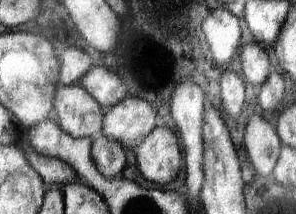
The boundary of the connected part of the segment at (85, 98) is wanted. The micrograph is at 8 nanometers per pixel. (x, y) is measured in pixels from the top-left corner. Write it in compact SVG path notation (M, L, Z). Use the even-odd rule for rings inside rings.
M80 83L58 86L54 114L54 121L72 137L94 138L103 131L103 108Z

